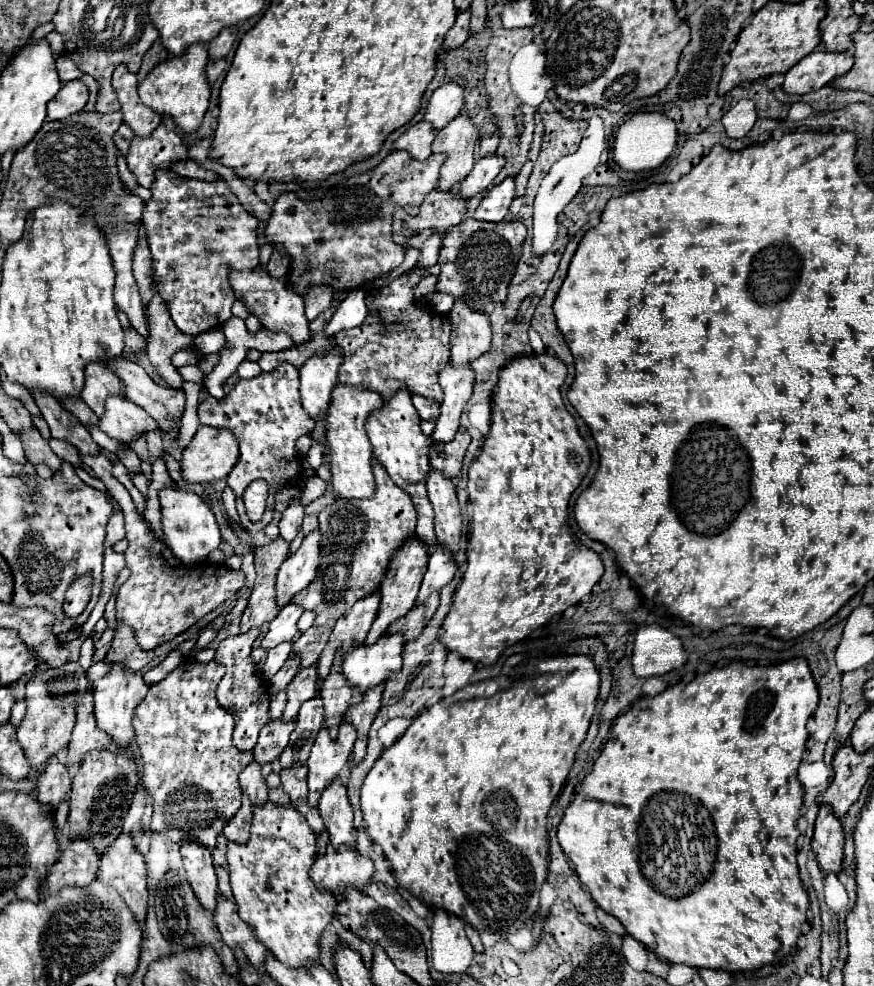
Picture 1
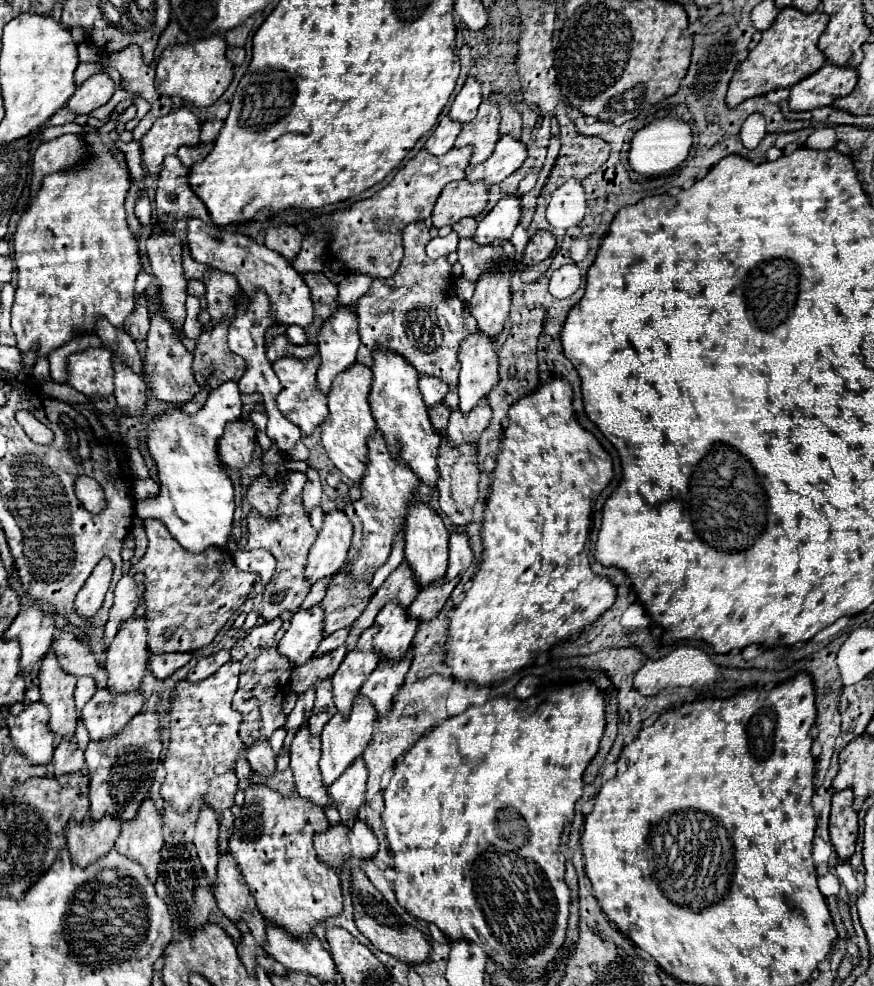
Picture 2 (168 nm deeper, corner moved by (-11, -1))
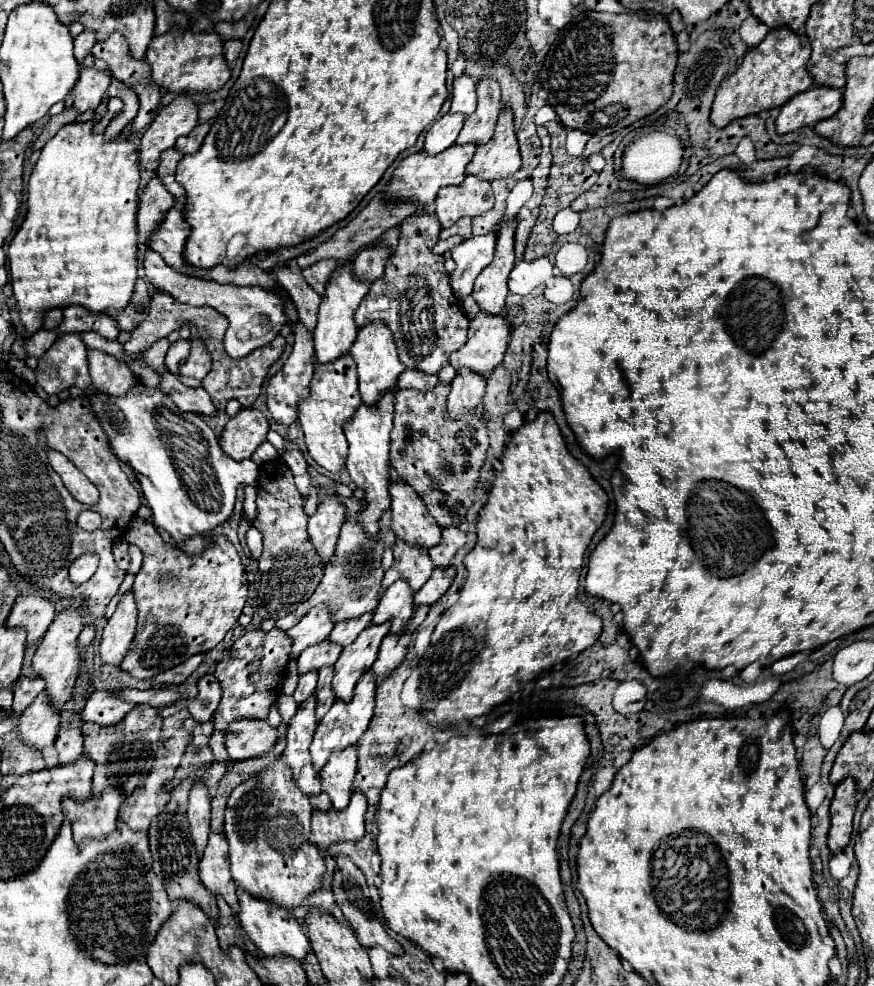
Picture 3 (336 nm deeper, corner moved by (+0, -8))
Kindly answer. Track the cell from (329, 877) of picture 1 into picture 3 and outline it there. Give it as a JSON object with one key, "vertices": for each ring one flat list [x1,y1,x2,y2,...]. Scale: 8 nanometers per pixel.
{"vertices":[[353,791,351,803,341,813,337,813,335,809,331,809,329,813,313,811,309,841,321,851,329,849,333,843,361,841,365,835,365,811,367,799,361,791]]}

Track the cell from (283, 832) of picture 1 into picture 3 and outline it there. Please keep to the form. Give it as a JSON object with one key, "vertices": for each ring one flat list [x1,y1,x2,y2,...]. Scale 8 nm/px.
{"vertices":[[281,761,263,775,235,787,225,811,225,837,235,885,257,899,289,911,319,891,325,863,321,851,309,843,311,813,313,809,307,797,293,783,291,769]]}

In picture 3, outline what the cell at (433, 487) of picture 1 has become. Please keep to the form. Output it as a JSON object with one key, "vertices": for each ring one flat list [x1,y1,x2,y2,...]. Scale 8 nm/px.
{"vertices":[[437,383,431,393,399,389,395,393,395,423,391,431,391,465,425,501,441,529,459,527,465,519,467,509,473,505,479,469,489,447,483,413,449,419,445,407,447,395,449,385,445,383]]}

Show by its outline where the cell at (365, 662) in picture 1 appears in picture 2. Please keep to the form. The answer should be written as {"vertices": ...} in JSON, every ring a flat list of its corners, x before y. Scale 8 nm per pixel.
{"vertices":[[398,600,388,602,376,616,380,632,376,634,376,650,384,656,402,656,410,646,418,628,418,620,408,616,408,610]]}

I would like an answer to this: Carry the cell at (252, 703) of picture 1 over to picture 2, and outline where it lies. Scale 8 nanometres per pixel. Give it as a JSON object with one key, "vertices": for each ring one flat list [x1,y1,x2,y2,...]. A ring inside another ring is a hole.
{"vertices":[[266,622,258,628,254,628,254,634,244,634,240,640,242,644,236,644,232,650,232,658,242,662,242,664,252,664,250,674,242,674,244,680,238,686,238,692,234,696,232,706,242,714,242,724,240,724,240,738,244,746,256,742,260,736,272,736,274,730,278,730,286,722,286,714,282,712,282,702,288,694,288,684,290,684,290,672,294,664,282,656,276,648,276,630,282,626,280,622],[238,654,240,658,236,658]]}

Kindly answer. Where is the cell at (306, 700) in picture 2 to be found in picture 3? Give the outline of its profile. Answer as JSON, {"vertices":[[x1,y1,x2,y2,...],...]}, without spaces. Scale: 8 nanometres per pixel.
{"vertices":[[311,671,311,673,303,675,303,677,299,677,299,685,297,685,295,693,293,693,295,701,303,703,305,699,309,699,313,695,313,691,315,691,315,685,317,685,317,671]]}

